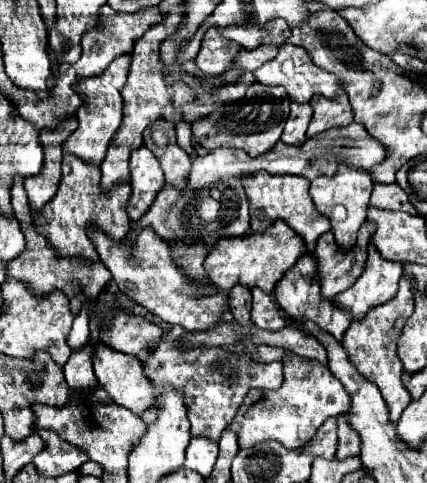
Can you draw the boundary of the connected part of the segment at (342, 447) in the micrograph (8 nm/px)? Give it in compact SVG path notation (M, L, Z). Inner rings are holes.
M348 413L338 415L338 453L336 457L350 457L350 455L360 455L360 435L350 427L348 423Z

